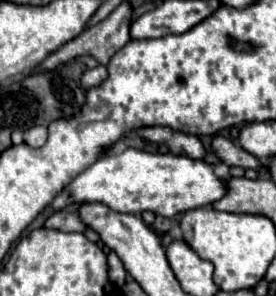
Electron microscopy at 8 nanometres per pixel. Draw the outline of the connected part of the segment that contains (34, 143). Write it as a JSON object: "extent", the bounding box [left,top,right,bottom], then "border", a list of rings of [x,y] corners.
{"extent":[24,127,48,147],"border":[[[30,127],[28,131],[24,131],[24,141],[30,147],[42,147],[46,143],[46,137],[48,137],[46,127]]]}

